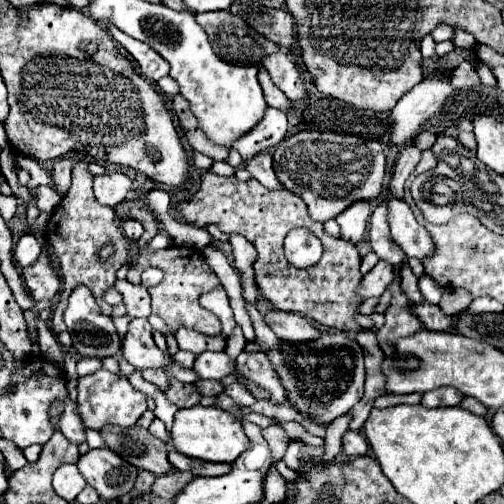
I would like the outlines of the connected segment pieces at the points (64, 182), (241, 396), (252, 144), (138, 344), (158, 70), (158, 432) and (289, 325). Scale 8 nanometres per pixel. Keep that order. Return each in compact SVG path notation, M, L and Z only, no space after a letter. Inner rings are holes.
M66 155L62 159L58 159L50 171L52 175L52 185L58 191L58 195L66 195L66 191L70 189L70 171L74 167L74 163L78 161L78 155Z
M232 383L232 385L226 385L224 387L224 393L228 395L228 397L232 397L234 399L234 403L236 405L240 405L240 407L248 407L248 405L252 405L252 403L256 403L256 399L240 385L240 383Z
M268 107L264 119L250 133L246 133L234 143L234 149L242 157L242 163L238 165L238 169L244 169L246 159L250 159L252 155L260 155L262 151L274 149L286 137L286 131L288 131L286 113L282 113L280 109Z
M132 319L130 329L124 337L122 343L122 357L132 363L136 369L148 369L148 367L158 367L158 369L170 369L172 377L182 381L182 383L196 383L200 381L198 375L192 369L182 369L174 357L166 357L154 343L150 335L150 323L148 319Z
M108 22L106 25L113 39L136 59L136 63L140 63L140 71L148 81L158 81L168 73L168 62L164 61L148 44L126 35Z
M154 419L152 425L148 427L148 431L150 431L156 439L162 439L164 443L168 443L168 439L170 439L170 433L166 431L166 427L164 427L164 423L162 423L160 419Z
M268 311L270 315L270 329L284 341L302 343L306 339L316 339L322 333L302 315L296 313L284 313L284 311Z

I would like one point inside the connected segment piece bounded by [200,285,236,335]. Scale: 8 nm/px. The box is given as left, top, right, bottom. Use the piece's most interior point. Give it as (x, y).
(216, 301)

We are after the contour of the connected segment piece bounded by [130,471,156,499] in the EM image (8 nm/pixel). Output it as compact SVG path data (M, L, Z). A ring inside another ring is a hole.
M140 471L140 473L138 473L138 479L136 479L136 485L134 485L134 489L132 489L130 499L146 495L146 491L150 491L154 479L156 479L156 477L154 477L150 471Z

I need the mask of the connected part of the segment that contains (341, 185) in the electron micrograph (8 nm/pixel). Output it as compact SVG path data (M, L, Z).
M300 131L276 147L274 171L288 191L304 199L310 217L326 223L346 211L350 203L374 201L380 195L386 161L382 145L376 139L334 131Z

